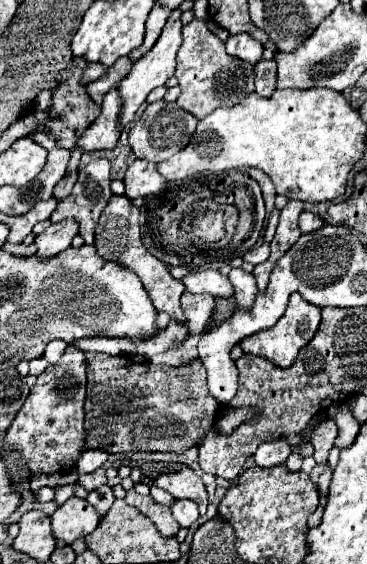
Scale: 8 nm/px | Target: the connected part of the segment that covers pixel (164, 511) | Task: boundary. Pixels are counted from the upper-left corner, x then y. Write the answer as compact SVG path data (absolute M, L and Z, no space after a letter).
M128 490L124 500L126 500L130 506L136 506L144 516L148 516L148 518L156 524L156 528L158 528L158 532L160 532L162 536L176 536L176 532L180 530L180 526L178 526L178 522L174 520L170 508L154 502L152 496L140 496L136 490Z

